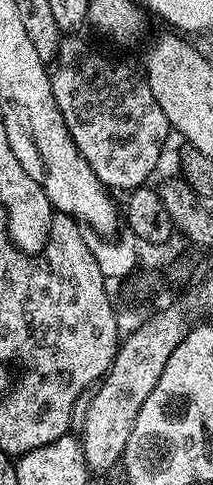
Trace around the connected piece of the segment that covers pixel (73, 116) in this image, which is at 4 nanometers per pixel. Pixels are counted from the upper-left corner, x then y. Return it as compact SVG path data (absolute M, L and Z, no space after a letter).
M78 38L63 39L56 57L58 70L52 74L56 106L64 114L68 134L107 189L143 187L162 156L166 135L171 135L168 118L139 73L74 39Z

